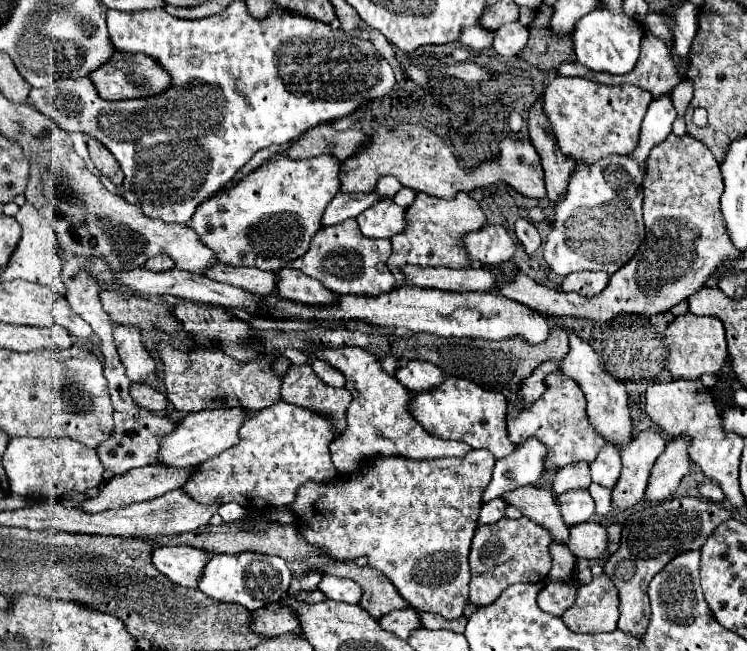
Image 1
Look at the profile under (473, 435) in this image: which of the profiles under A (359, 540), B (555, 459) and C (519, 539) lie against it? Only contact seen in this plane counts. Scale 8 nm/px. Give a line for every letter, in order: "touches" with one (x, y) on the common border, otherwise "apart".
A: touches (486, 450)
B: touches (506, 423)
C: apart

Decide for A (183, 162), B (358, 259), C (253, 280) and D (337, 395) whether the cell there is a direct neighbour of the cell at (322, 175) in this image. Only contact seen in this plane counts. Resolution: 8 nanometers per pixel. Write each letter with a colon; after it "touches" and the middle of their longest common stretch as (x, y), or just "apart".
A: touches (203, 202)
B: touches (307, 248)
C: touches (249, 266)
D: apart

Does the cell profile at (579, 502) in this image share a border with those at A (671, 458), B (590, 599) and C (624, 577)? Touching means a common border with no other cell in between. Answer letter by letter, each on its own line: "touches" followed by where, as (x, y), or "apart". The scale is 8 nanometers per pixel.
A: apart
B: apart
C: apart

